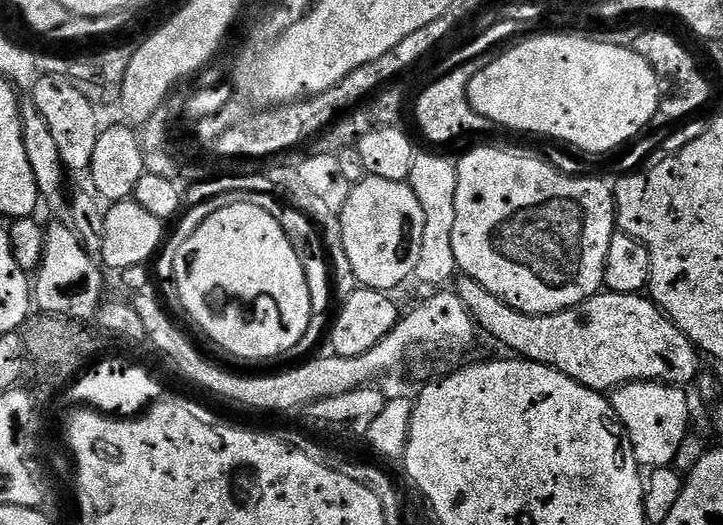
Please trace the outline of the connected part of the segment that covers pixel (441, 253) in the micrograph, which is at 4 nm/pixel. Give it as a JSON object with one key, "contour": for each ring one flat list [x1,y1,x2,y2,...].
{"contour":[[417,153,408,183,422,206,424,226,422,247,413,277,417,283,438,288,447,284,457,273,453,250,454,221,457,210,454,209,454,195,457,193,456,164,432,154]]}

